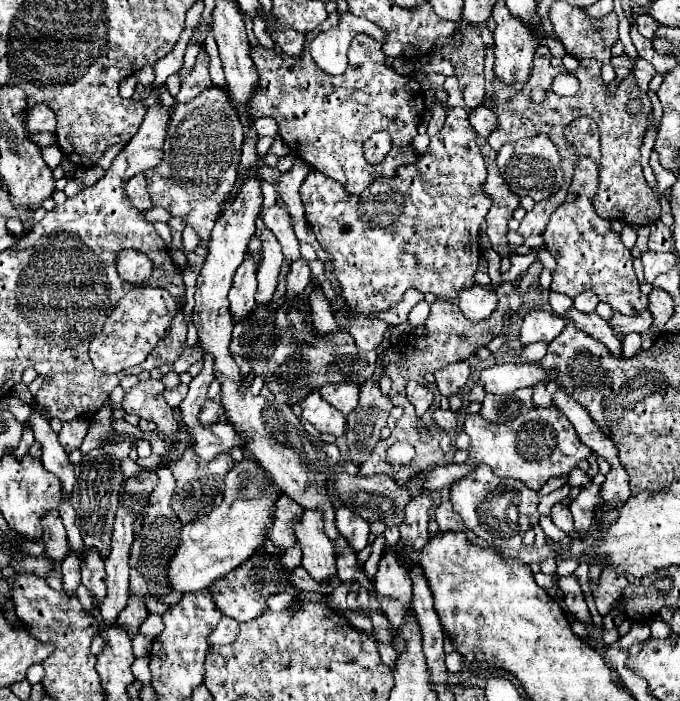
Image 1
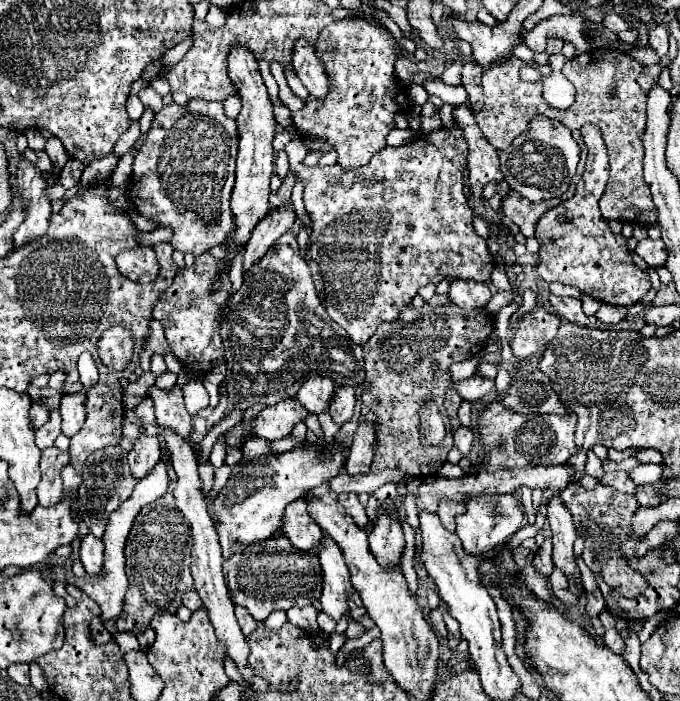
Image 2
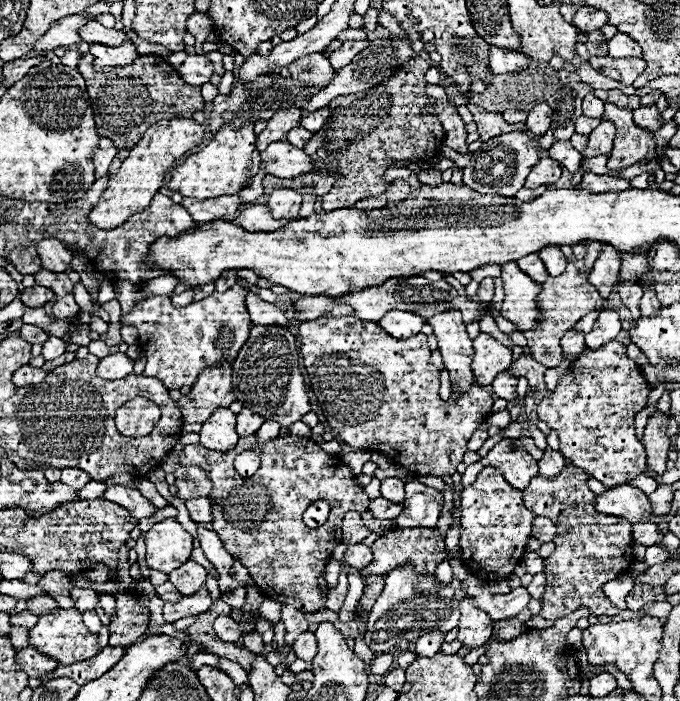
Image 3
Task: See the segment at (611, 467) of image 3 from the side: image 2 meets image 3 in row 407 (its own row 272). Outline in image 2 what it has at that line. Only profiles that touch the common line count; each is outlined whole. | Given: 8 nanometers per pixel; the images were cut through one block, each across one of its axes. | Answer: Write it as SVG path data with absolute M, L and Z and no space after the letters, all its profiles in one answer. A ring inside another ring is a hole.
M584 176L576 194L556 208L550 208L536 222L536 238L540 242L538 274L546 282L562 282L580 292L612 306L632 306L652 288L650 276L642 272L628 250L626 238L614 234L600 216L598 200L606 188L608 176Z

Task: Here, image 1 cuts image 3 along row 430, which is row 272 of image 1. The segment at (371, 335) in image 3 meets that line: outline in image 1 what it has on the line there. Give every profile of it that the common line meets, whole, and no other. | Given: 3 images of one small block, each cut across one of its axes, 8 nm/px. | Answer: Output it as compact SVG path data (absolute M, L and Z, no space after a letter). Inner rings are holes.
M450 108L446 112L444 128L430 140L430 150L422 154L416 164L408 164L408 168L402 168L392 180L378 180L358 196L348 196L336 180L316 170L306 176L300 186L306 220L310 222L320 246L332 254L332 268L346 298L346 308L360 314L344 318L342 312L336 312L334 318L354 336L360 350L376 350L388 328L386 322L370 318L368 312L396 306L408 288L416 288L424 294L432 292L440 300L456 300L460 290L474 286L474 272L480 262L480 224L492 206L492 198L482 190L484 182L486 162L464 108Z

